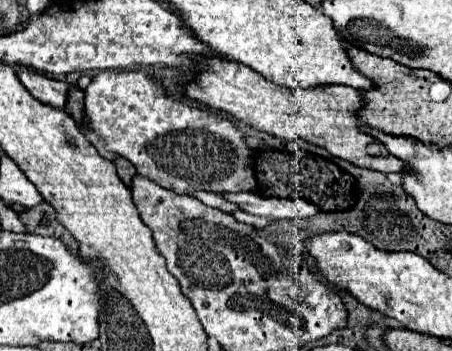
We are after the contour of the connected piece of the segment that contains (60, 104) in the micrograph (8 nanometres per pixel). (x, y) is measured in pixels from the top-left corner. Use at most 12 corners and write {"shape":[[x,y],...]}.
{"shape":[[25,67],[19,79],[41,103],[65,109],[69,85]]}

